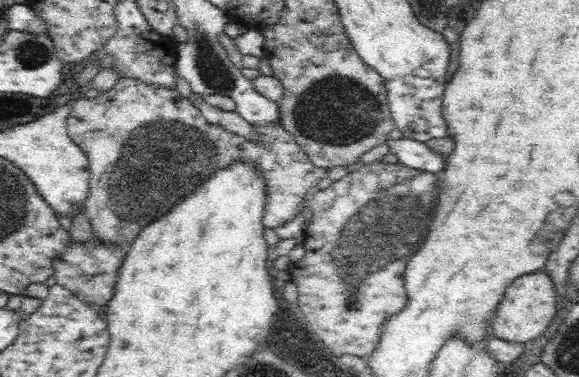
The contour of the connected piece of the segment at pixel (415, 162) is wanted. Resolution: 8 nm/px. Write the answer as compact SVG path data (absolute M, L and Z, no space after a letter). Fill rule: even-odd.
M402 137L397 140L389 139L385 143L389 145L391 154L397 156L398 162L409 168L436 174L440 174L445 168L446 156L431 150L425 142Z

